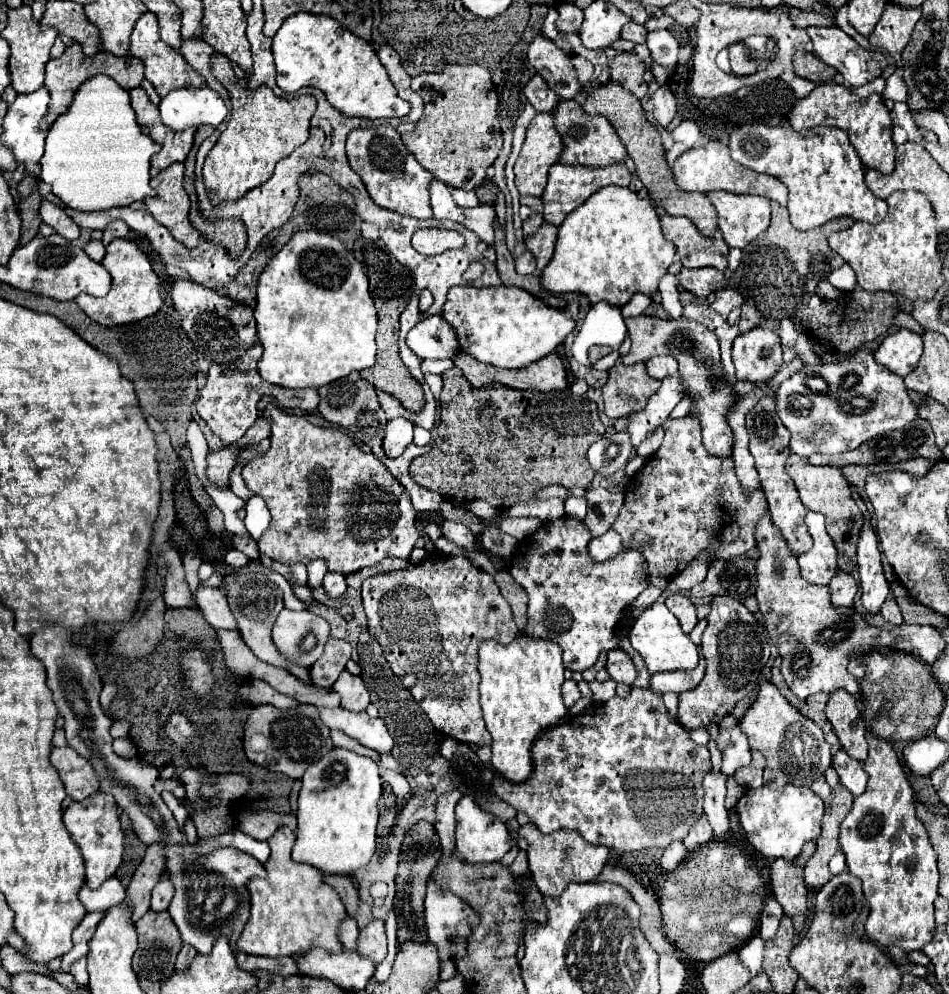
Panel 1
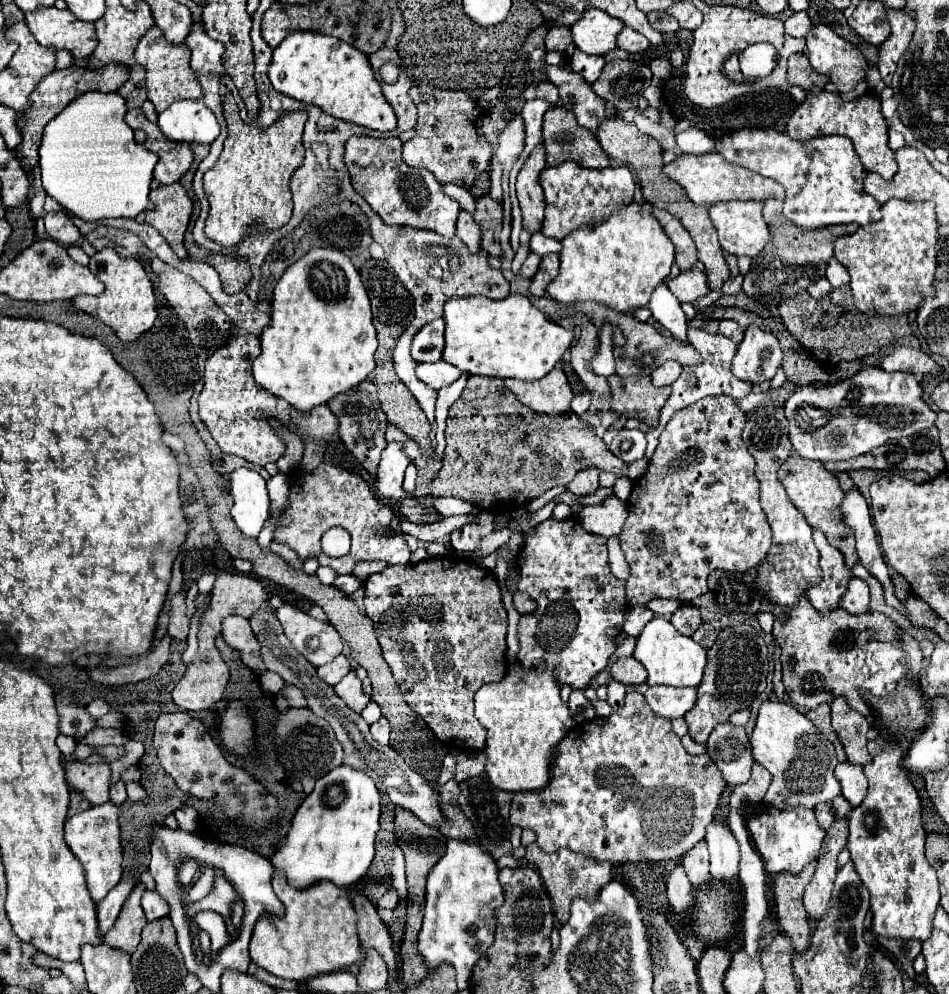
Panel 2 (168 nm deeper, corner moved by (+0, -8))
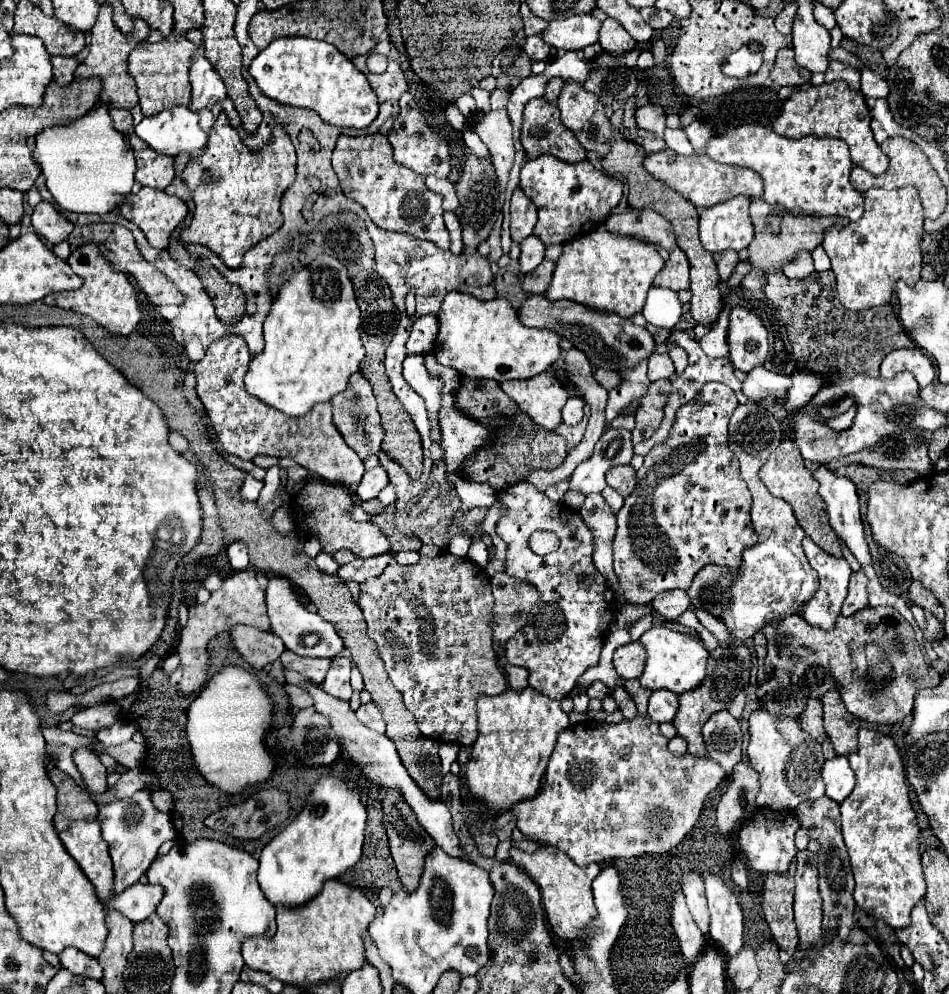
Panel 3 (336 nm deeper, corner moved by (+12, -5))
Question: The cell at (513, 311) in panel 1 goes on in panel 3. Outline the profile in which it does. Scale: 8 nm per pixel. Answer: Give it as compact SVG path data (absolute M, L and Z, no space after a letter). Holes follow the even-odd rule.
M453 291L443 299L437 319L439 319L439 333L435 343L435 357L441 365L457 369L463 377L495 379L499 383L507 379L531 379L543 373L553 361L557 361L561 353L559 349L561 337L551 329L531 329L519 323L517 311L511 307L507 299L495 297L491 301L479 301L473 295Z

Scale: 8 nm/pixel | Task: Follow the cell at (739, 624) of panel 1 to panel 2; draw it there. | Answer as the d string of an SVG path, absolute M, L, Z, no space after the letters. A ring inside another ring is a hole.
M735 624L733 628L721 630L715 644L707 652L707 666L701 686L697 688L697 702L685 714L691 738L699 744L707 744L707 738L717 724L725 722L733 712L751 706L751 702L765 690L767 672L769 656L759 630L751 624Z

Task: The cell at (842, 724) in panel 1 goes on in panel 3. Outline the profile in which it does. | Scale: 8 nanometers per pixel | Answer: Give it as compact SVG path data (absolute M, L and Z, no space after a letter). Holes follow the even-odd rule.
M831 689L823 695L823 721L825 731L833 743L837 755L851 755L857 751L857 731L859 719L853 717L841 703L839 691Z

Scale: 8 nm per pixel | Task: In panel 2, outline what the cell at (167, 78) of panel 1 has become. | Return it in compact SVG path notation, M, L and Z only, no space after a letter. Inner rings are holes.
M153 26L141 40L135 50L135 60L145 68L145 80L147 80L147 96L153 102L157 112L163 112L169 108L173 102L191 98L191 100L201 100L201 84L197 80L197 74L189 66L189 48L185 44L173 46L171 42L165 42L161 30Z

